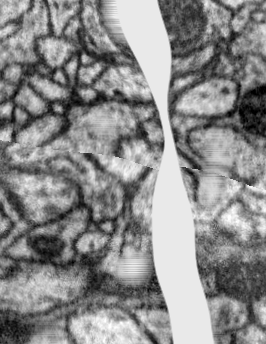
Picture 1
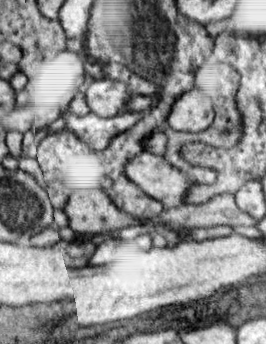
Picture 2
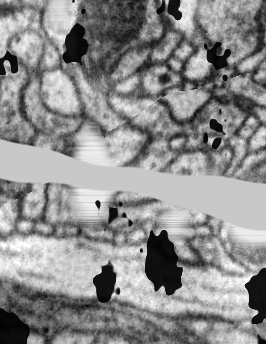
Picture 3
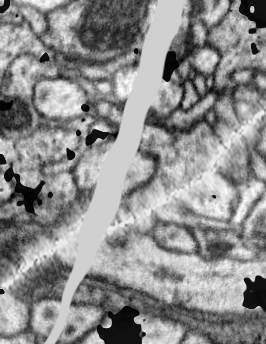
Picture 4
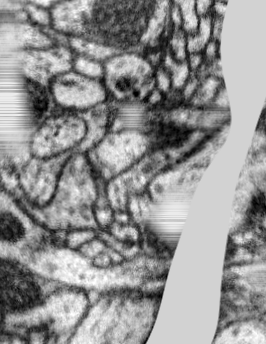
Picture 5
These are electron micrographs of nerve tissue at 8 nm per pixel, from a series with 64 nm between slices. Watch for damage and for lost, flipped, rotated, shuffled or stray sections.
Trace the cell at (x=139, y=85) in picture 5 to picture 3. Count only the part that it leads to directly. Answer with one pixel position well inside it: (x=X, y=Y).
(x=158, y=78)

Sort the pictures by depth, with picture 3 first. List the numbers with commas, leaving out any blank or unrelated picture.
3, 2, 4, 1, 5

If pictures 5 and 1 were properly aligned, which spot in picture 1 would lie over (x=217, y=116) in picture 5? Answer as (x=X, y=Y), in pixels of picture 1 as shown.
(x=33, y=136)

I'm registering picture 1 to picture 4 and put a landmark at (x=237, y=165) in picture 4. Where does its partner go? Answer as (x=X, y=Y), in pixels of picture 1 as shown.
(x=15, y=170)

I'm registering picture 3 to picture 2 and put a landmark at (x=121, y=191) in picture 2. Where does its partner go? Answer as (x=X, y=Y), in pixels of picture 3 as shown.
(x=162, y=154)

